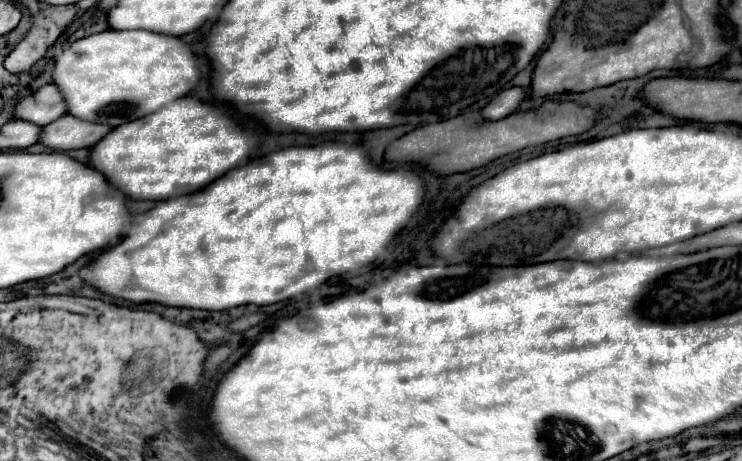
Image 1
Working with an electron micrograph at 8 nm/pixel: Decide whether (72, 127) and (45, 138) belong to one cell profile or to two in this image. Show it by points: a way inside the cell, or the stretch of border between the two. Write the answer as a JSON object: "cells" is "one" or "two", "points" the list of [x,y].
{"cells":"one","points":[[59,135]]}

